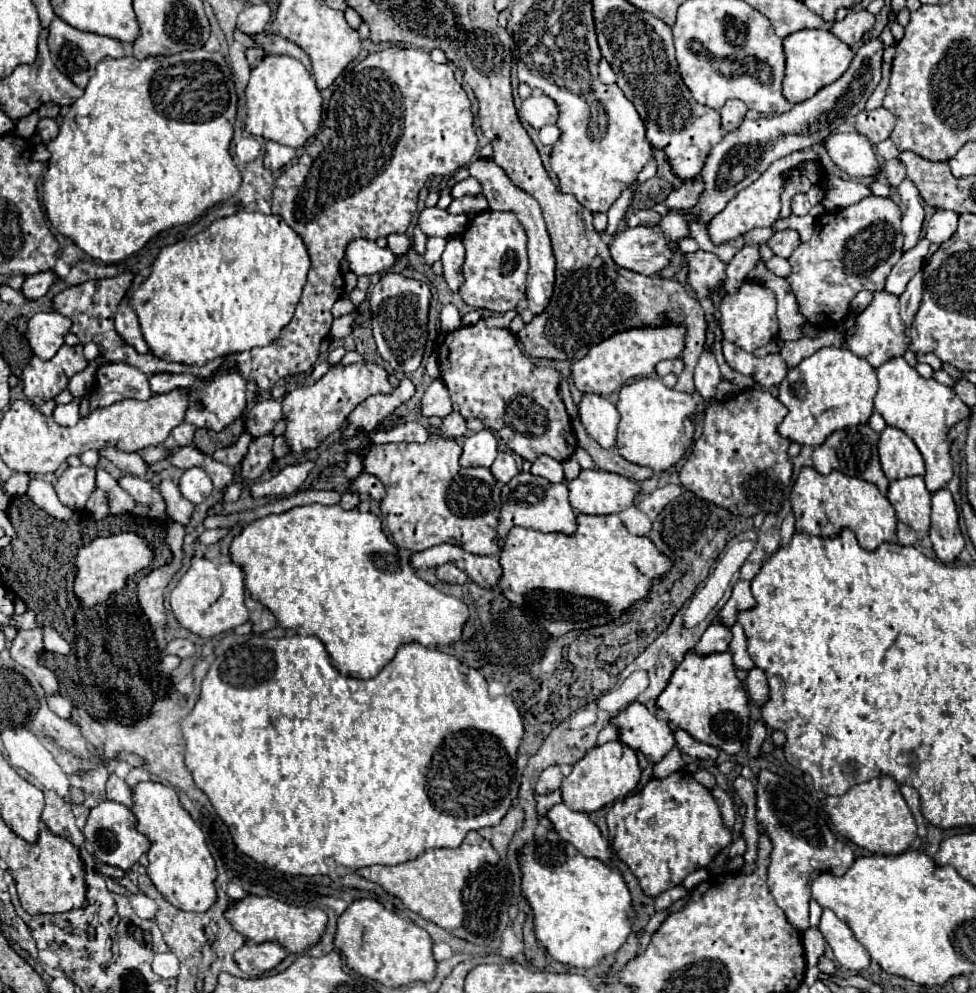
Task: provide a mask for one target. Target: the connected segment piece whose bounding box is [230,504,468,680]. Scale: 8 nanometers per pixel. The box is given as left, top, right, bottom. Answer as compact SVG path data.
M306 504L282 514L258 518L232 538L230 556L232 562L242 568L244 586L250 596L266 606L282 628L294 628L300 636L318 636L330 654L332 666L344 676L374 678L404 642L448 646L460 640L462 626L468 620L468 606L420 580L410 566L410 554L398 550L382 532L380 518L356 508L344 510L338 504Z

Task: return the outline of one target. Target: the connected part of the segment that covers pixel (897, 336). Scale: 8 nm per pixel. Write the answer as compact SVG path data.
M872 292L872 302L864 312L856 316L856 324L846 332L846 346L858 354L864 356L874 368L880 368L884 362L888 362L894 356L904 356L908 350L910 336L908 326L900 318L900 302L896 294L890 292Z

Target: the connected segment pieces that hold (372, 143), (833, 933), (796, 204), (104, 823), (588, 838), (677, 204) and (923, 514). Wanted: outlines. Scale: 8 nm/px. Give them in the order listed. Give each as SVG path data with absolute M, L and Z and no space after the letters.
M390 46L382 52L374 52L370 54L368 58L364 58L362 62L358 62L350 76L348 72L344 74L344 82L334 90L334 96L330 100L330 106L328 106L328 118L324 122L324 128L316 134L314 142L310 146L306 146L304 154L298 158L296 164L292 164L290 168L286 168L282 172L282 176L276 180L274 184L274 196L272 196L272 214L278 214L284 218L284 222L304 240L306 244L306 250L308 250L308 256L310 256L310 272L308 272L308 282L302 290L302 298L296 306L296 312L290 320L290 324L286 324L286 328L282 328L278 340L270 342L268 346L262 346L262 348L252 348L252 350L246 350L246 352L238 352L238 354L230 354L226 356L226 364L234 364L234 368L226 368L228 370L236 370L240 372L246 380L254 380L256 382L256 388L258 388L258 394L262 392L268 392L280 378L284 376L292 376L292 374L300 374L300 372L306 372L314 366L314 362L318 360L318 354L320 354L320 344L322 340L328 336L330 332L330 326L332 326L332 304L342 296L342 288L344 288L344 278L340 274L340 268L338 268L338 262L344 258L344 250L348 246L350 240L354 238L368 238L368 240L376 240L380 236L390 236L390 234L404 234L412 222L412 216L416 212L416 200L418 200L418 192L424 188L426 180L432 178L432 176L452 176L458 168L464 168L470 164L474 152L476 152L476 146L478 146L478 138L476 138L476 130L474 130L474 114L472 114L472 104L468 100L468 94L466 90L462 88L462 84L456 80L452 68L448 64L436 64L430 54L426 50L420 50L420 48L400 48L400 46Z
M824 910L820 918L820 932L826 944L832 948L834 958L840 966L848 970L866 970L870 964L868 950L854 938L852 930L832 912Z
M796 194L792 198L792 212L802 212L802 214L808 214L810 212L810 202L806 198L806 194Z
M104 800L98 806L90 808L88 822L86 822L82 834L84 834L86 842L92 846L92 852L100 862L116 866L120 870L130 870L132 864L136 864L138 858L142 854L146 854L150 848L150 840L136 830L136 818L130 812L130 808L126 808L118 802L112 802L112 800Z
M556 804L548 812L548 818L552 820L554 830L560 834L560 838L576 846L580 854L588 858L598 858L606 864L612 862L608 840L602 836L600 828L590 822L586 812L574 812L566 808L566 804Z
M684 182L680 188L672 190L664 204L672 210L680 210L680 208L692 208L694 204L698 204L698 196L704 192L704 184L702 182Z
M908 476L890 482L888 500L892 502L898 520L910 526L920 538L930 530L930 492L922 476Z

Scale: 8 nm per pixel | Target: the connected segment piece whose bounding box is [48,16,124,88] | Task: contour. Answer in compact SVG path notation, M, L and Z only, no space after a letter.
M58 16L52 20L48 46L50 46L52 62L56 64L56 68L58 68L60 72L64 72L64 74L66 74L76 86L80 86L80 88L86 88L88 78L94 74L96 64L98 64L104 56L114 56L114 58L124 56L122 42L118 42L118 40L114 40L114 38L108 38L108 36L94 34L94 32L76 30L76 28L72 28L70 24L66 24L66 22L64 22L62 18L58 18Z

